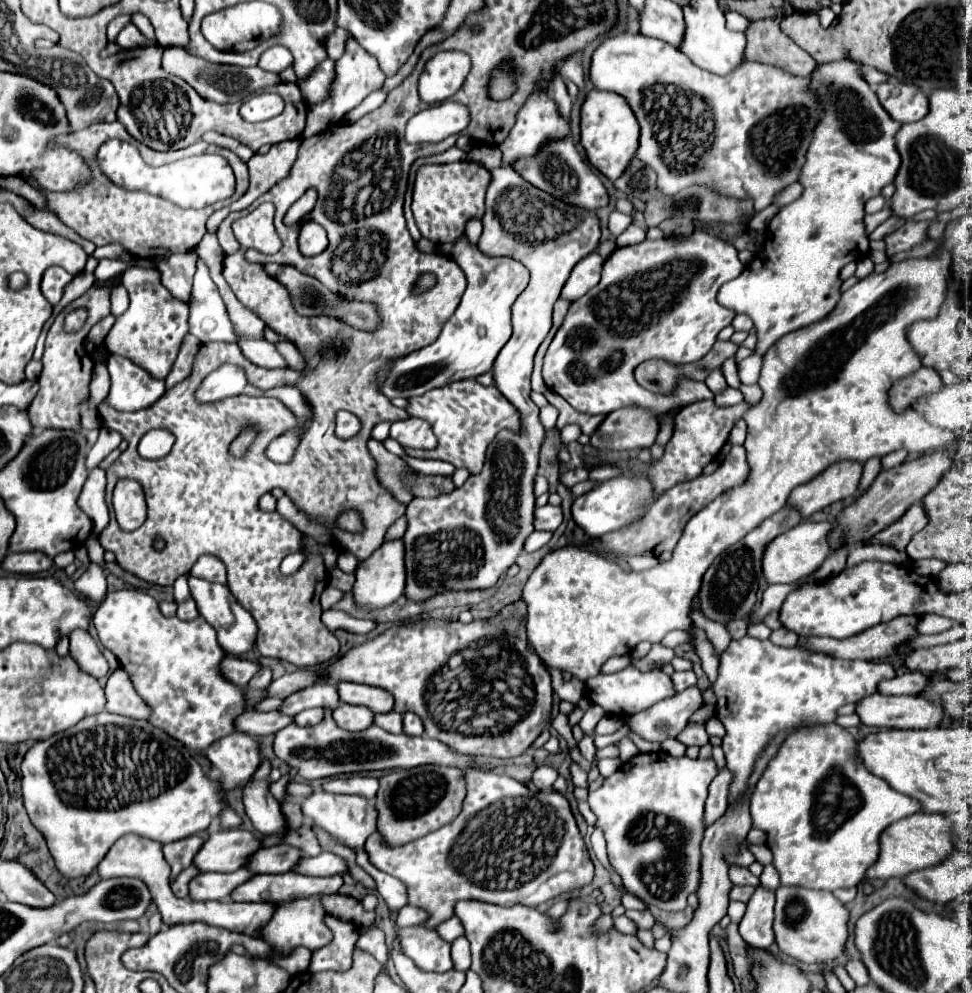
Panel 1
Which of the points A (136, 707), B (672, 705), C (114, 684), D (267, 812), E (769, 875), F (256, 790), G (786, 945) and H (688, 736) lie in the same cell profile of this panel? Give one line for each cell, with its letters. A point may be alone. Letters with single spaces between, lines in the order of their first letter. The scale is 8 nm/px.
A C
B
D F
E
G
H

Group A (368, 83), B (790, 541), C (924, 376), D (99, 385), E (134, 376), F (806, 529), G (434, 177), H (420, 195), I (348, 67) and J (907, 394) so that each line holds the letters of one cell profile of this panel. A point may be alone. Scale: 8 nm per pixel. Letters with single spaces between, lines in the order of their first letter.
A I
B F
C J
D
E
G H

